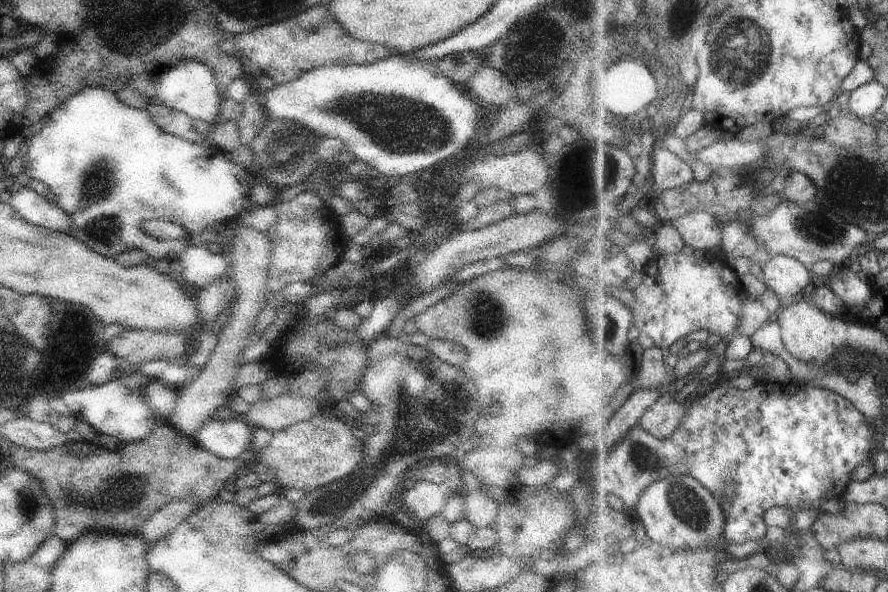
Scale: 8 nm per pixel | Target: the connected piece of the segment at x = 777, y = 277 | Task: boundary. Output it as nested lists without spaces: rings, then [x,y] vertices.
[[[771,256],[762,267],[763,282],[769,291],[790,300],[797,299],[814,278],[811,267],[792,256]]]

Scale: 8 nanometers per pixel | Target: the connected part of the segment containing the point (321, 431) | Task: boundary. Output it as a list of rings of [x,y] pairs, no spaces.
[[[320,413],[272,433],[264,450],[256,455],[256,460],[266,464],[267,470],[273,472],[279,482],[278,487],[296,488],[309,493],[356,472],[364,464],[363,441],[352,435],[352,425],[334,416]]]

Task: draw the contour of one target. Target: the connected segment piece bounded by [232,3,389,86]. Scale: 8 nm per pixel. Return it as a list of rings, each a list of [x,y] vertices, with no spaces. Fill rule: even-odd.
[[[322,3],[294,15],[294,18],[286,18],[236,34],[232,39],[236,50],[254,62],[263,73],[276,82],[277,86],[288,84],[316,67],[329,64],[374,64],[378,60],[388,58],[389,55],[389,50],[381,44],[352,38],[334,18],[328,6]]]

